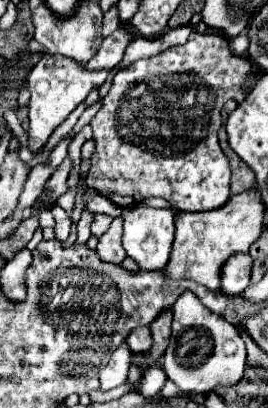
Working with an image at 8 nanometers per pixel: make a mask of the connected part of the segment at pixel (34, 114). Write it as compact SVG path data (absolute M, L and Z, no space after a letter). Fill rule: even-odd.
M43 54L37 66L31 70L27 88L31 92L29 102L29 130L27 142L33 154L39 154L47 144L53 130L67 120L67 116L87 98L87 94L105 84L111 70L87 70L81 62L71 62L71 58L61 58L59 54Z

